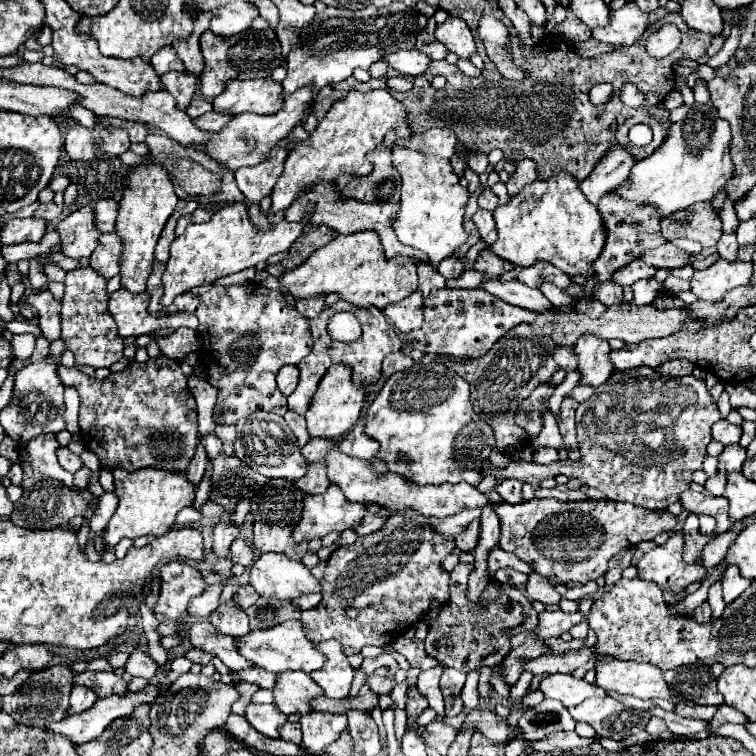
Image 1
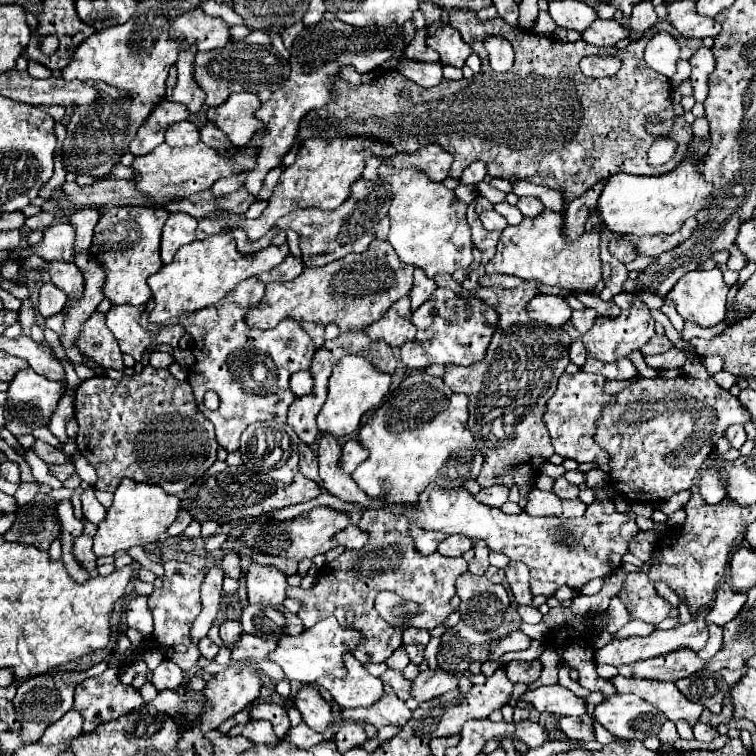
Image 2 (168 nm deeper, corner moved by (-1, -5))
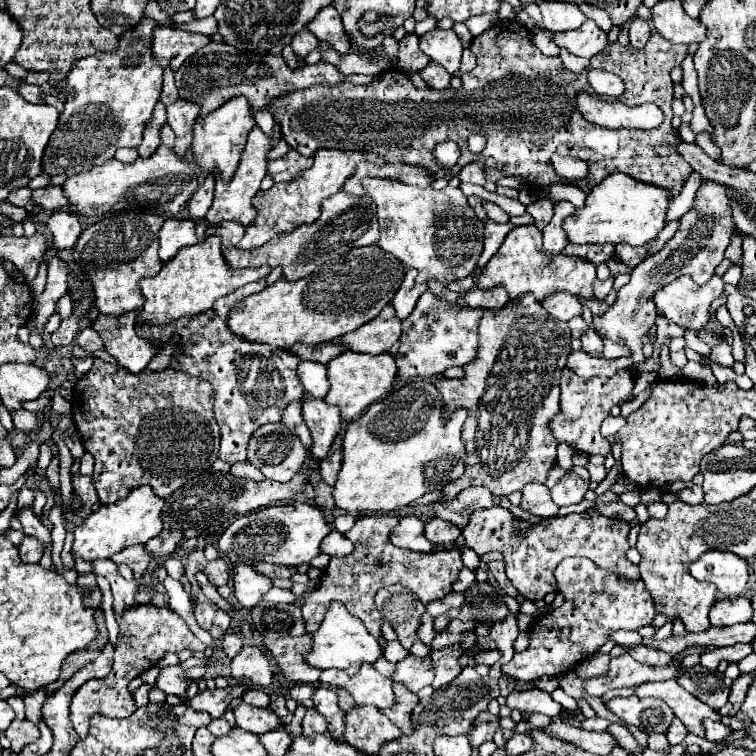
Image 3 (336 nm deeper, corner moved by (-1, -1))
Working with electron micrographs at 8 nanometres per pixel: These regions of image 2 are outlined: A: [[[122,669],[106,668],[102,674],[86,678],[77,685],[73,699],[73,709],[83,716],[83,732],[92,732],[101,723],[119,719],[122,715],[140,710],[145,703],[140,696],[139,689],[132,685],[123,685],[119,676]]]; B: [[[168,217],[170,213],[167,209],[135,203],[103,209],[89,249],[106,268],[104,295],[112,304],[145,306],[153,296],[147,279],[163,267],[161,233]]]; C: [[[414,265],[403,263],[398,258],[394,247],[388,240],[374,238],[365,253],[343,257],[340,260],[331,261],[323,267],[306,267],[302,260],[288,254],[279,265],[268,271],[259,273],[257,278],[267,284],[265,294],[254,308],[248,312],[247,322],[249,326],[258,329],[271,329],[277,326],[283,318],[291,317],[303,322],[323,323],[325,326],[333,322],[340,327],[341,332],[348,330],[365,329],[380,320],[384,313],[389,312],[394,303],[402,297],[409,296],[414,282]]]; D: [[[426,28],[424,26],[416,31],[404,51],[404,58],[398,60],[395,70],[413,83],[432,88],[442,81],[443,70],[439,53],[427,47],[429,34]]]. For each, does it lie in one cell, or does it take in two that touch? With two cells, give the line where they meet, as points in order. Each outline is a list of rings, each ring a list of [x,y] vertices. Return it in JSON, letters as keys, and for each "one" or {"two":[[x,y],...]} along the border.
{"A":"one","B":"one","C":{"two":[[304,266],[290,280],[273,281],[267,284]]},"D":{"two":[[404,57],[417,61],[439,62]]}}

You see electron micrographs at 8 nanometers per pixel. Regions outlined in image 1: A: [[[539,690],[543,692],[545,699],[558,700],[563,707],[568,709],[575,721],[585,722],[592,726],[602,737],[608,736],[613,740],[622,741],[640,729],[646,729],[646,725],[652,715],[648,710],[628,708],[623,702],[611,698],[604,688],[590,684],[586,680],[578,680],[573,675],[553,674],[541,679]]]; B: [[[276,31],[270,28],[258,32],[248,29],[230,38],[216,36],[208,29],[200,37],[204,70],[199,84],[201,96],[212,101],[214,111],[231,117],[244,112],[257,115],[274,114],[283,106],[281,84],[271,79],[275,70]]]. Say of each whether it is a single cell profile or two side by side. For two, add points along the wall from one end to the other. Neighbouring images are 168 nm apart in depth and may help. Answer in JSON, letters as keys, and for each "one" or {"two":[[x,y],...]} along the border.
{"A":{"two":[[608,695],[589,697],[578,705],[567,708]]},"B":{"two":[[270,79],[268,77],[231,78],[225,84],[224,90],[211,100]]}}

